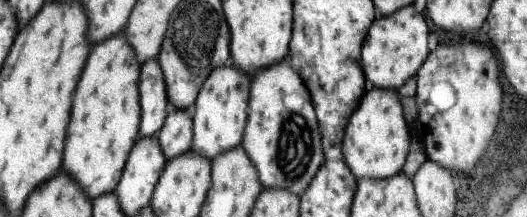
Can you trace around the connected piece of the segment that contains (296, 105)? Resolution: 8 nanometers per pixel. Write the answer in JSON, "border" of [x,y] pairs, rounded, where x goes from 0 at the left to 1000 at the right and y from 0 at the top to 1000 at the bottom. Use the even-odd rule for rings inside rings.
{"border":[[[541,272],[476,350],[467,516],[455,664],[484,765],[493,848],[499,866],[537,866],[567,908],[615,733],[586,429]]]}

